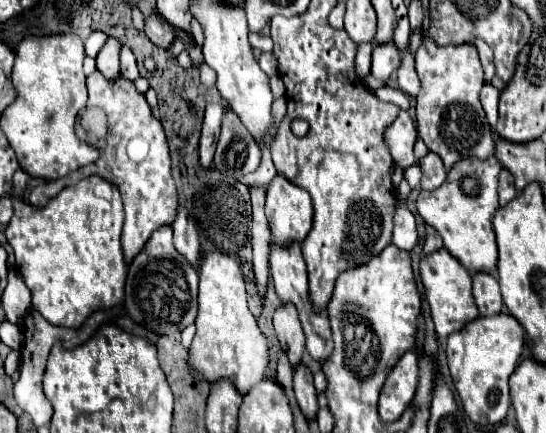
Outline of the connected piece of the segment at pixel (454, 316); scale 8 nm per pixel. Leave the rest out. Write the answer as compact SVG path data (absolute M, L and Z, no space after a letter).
M441 247L441 249L429 253L421 259L419 277L421 277L421 283L425 287L425 297L429 303L431 319L433 319L435 333L437 333L439 341L445 341L449 333L461 329L465 323L479 317L477 305L475 305L473 295L471 295L471 275L445 247Z

